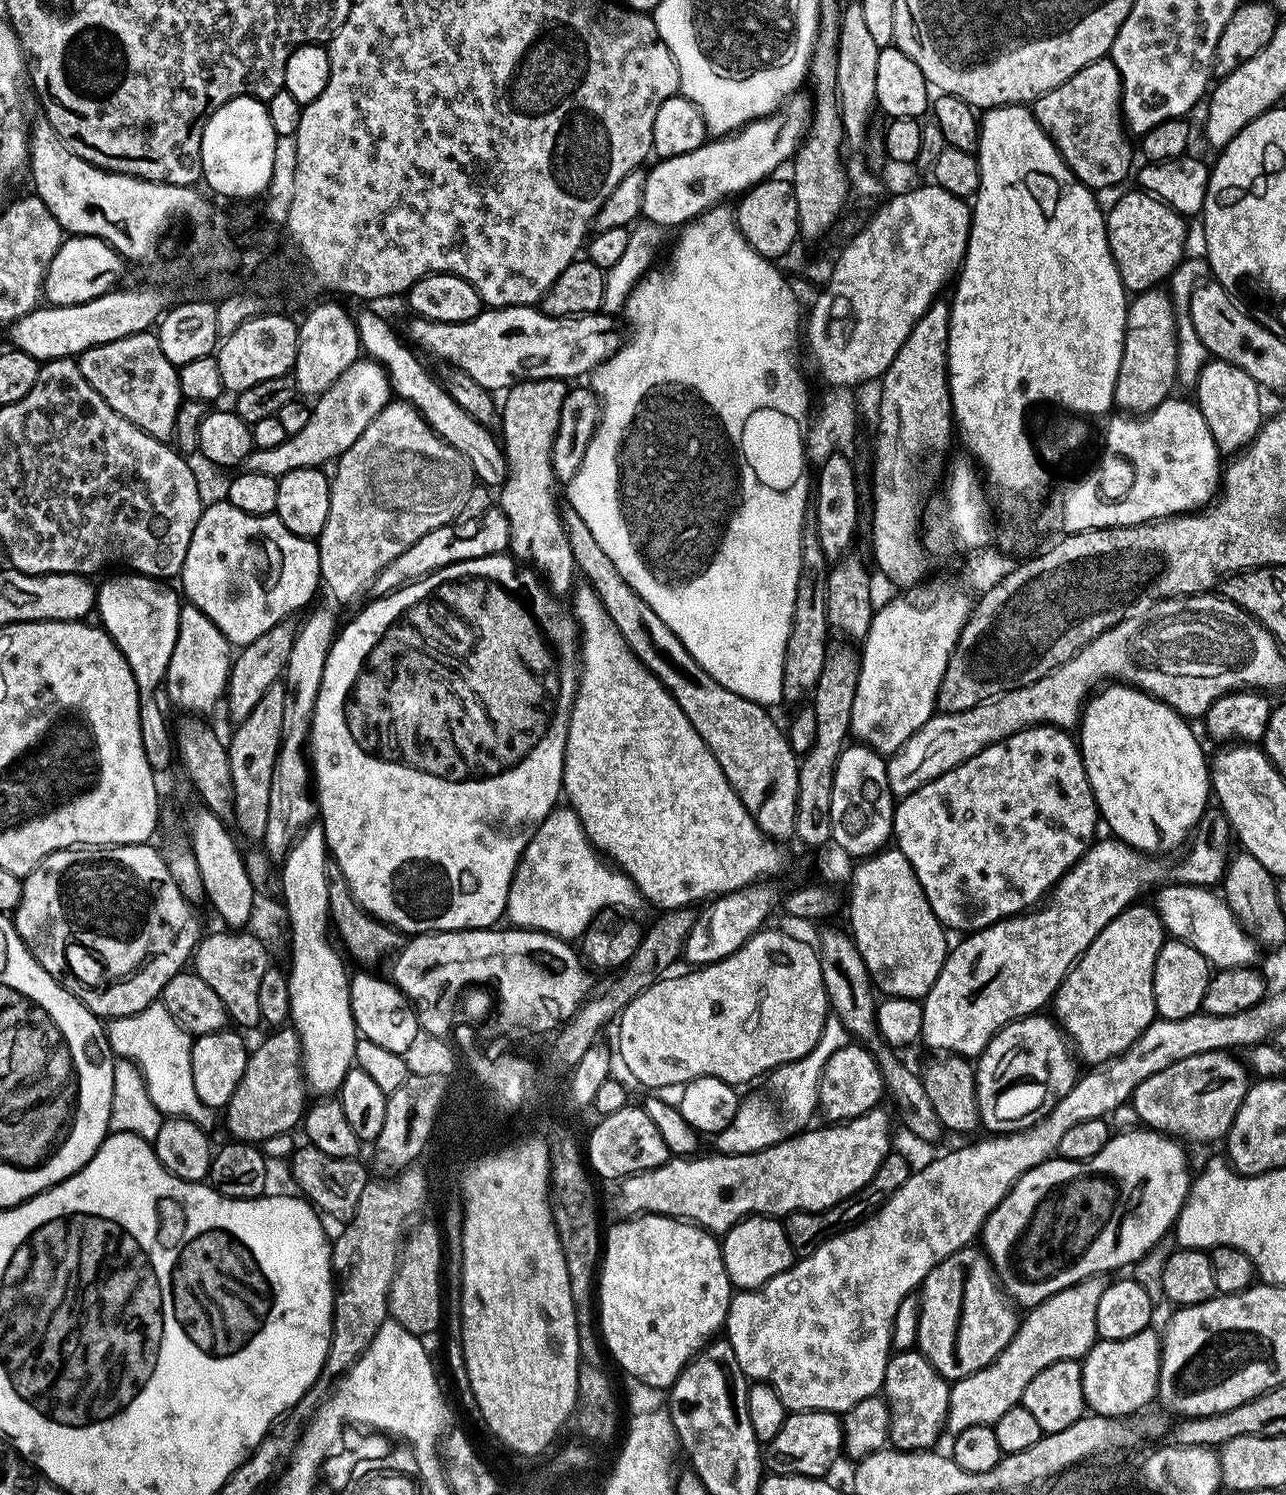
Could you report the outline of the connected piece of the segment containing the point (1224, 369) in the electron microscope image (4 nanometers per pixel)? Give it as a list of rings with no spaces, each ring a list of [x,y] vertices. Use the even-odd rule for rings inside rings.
[[[1209,359],[1208,363],[1204,365],[1204,369],[1198,374],[1194,391],[1196,391],[1194,402],[1202,410],[1202,418],[1206,418],[1206,426],[1210,426],[1210,434],[1221,454],[1241,452],[1260,433],[1262,423],[1260,395],[1262,395],[1262,389],[1259,384],[1254,382],[1254,378],[1250,378],[1250,374],[1246,374],[1246,370],[1242,370],[1225,360]]]

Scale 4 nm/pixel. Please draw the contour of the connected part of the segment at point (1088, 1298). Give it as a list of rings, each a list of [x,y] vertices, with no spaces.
[[[1103,1275],[1091,1276],[1066,1286],[1066,1290],[1058,1290],[1058,1294],[1027,1309],[1019,1321],[1014,1338],[1006,1350],[998,1354],[995,1362],[951,1385],[947,1431],[955,1434],[970,1426],[995,1426],[1006,1410],[1023,1401],[1026,1386],[1030,1386],[1034,1374],[1042,1374],[1042,1370],[1054,1362],[1080,1360],[1087,1354],[1098,1339],[1098,1302],[1108,1286],[1109,1281]]]

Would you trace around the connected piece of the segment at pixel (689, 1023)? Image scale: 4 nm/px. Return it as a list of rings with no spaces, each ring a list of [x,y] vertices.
[[[761,930],[748,937],[743,946],[734,954],[730,954],[713,964],[696,966],[688,971],[692,972],[686,973],[685,976],[672,976],[669,980],[665,980],[666,978],[656,980],[649,988],[630,1001],[618,1017],[620,1060],[628,1067],[629,1074],[638,1083],[645,1084],[648,1090],[664,1090],[660,1088],[668,1088],[671,1084],[683,1086],[691,1080],[697,1080],[700,1076],[713,1076],[719,1080],[725,1080],[730,1085],[741,1086],[740,1084],[746,1083],[747,1080],[758,1079],[763,1072],[772,1072],[775,1068],[776,1071],[783,1069],[784,1065],[794,1062],[798,1058],[810,1054],[810,1050],[814,1050],[830,1015],[828,995],[822,982],[820,957],[815,947],[807,945],[806,942],[798,942],[797,939],[790,938],[789,934],[784,934],[779,930],[773,930],[773,932]]]

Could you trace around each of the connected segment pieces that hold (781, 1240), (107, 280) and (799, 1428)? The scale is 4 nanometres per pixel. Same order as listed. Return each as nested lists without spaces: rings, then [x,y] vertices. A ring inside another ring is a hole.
[[[748,1216],[723,1233],[720,1240],[722,1262],[733,1289],[761,1288],[770,1278],[782,1274],[794,1263],[794,1253],[779,1219],[770,1216]]]
[[[69,235],[58,246],[58,254],[50,260],[44,279],[43,299],[49,305],[74,306],[90,302],[102,294],[113,291],[124,276],[126,260],[100,237]]]
[[[792,1412],[785,1415],[782,1430],[767,1441],[762,1452],[762,1460],[767,1471],[786,1476],[829,1475],[832,1463],[842,1456],[844,1446],[844,1426],[841,1417],[835,1412]]]

